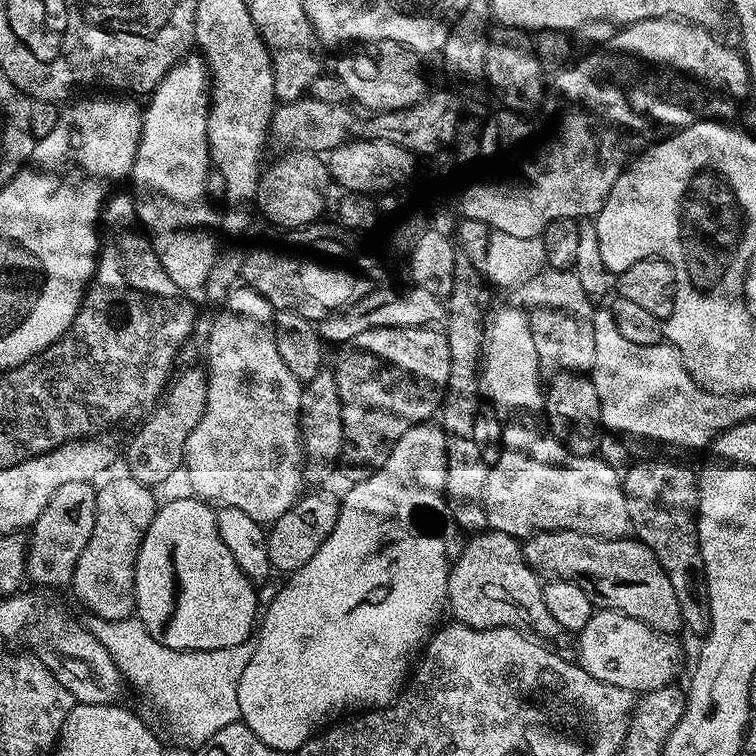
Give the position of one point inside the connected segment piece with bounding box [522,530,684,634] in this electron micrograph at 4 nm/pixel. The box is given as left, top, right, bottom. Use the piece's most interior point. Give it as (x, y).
(622, 575)

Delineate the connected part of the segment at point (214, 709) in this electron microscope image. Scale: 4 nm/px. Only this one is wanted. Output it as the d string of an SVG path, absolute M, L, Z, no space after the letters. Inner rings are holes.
M89 615L87 619L86 629L96 639L99 647L110 654L121 676L131 687L133 684L164 715L169 730L182 743L199 746L214 734L218 734L218 730L240 720L238 682L242 678L242 670L250 666L250 658L256 649L255 643L239 644L233 648L223 648L213 652L179 652L152 637L139 618L103 620L101 616Z

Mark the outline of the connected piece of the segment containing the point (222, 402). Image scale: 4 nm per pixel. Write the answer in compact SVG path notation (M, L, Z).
M236 286L225 297L220 309L222 310L217 316L214 316L212 329L209 330L206 337L206 343L208 343L208 364L206 363L208 389L206 390L206 398L208 401L202 414L202 422L198 422L198 426L194 426L194 430L186 442L182 468L183 471L188 471L188 484L193 488L191 491L205 504L242 510L242 514L248 514L250 518L268 526L271 525L272 521L282 518L282 514L286 514L286 510L290 510L290 506L296 504L306 488L304 446L300 439L300 390L302 382L294 378L294 374L290 374L290 370L287 369L286 364L282 362L282 358L278 355L278 346L274 342L274 326L272 325L274 310L270 306L270 302L266 302L266 298L262 298L262 294L258 294L254 289L247 286Z

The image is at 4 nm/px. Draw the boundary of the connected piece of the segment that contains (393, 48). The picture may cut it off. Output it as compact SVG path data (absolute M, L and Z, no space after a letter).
M377 40L365 43L357 52L348 52L334 68L334 74L346 86L349 97L373 113L402 110L414 106L426 95L424 76L420 73L421 57L398 42Z

